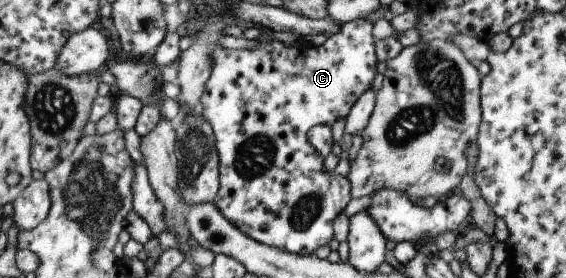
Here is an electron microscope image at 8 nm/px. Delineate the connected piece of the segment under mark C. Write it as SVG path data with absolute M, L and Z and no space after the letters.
M360 18L350 23L345 23L341 27L341 31L337 33L337 35L333 35L333 37L327 38L326 42L324 42L319 47L305 47L305 46L294 46L294 45L287 45L282 43L281 41L270 40L270 34L268 38L265 36L261 36L259 38L259 46L253 50L251 49L243 49L243 50L233 50L233 49L219 49L219 51L215 51L214 59L215 65L211 75L210 81L207 83L206 86L206 93L203 93L202 96L202 106L200 111L209 119L211 125L214 126L216 145L218 146L219 156L222 158L222 164L220 167L220 174L221 174L221 188L219 189L218 197L215 199L215 205L221 209L221 212L229 221L231 221L232 225L235 225L242 233L245 233L248 237L259 241L259 243L263 243L265 245L269 245L271 247L277 247L277 249L283 249L283 251L287 251L287 253L297 253L297 255L313 255L316 249L319 249L321 246L327 246L329 241L333 241L335 238L335 233L333 233L333 221L337 219L337 215L339 213L344 213L345 209L349 206L349 203L354 199L354 195L352 194L352 186L351 181L347 177L343 177L343 175L339 175L339 173L334 173L334 171L325 171L325 163L323 160L325 157L311 144L310 141L310 132L311 129L318 127L319 125L328 125L332 127L335 121L339 121L339 119L347 120L347 117L350 116L351 111L354 109L354 106L358 104L359 97L363 97L363 93L367 93L371 87L373 87L373 81L375 81L375 77L377 77L378 72L378 55L376 54L376 42L375 37L373 37L373 23L367 18Z

